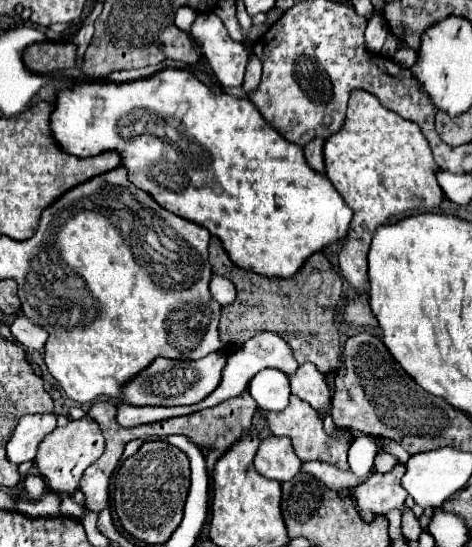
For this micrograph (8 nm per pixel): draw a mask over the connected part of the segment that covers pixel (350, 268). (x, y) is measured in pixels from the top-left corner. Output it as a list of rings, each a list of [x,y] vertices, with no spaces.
[[[362,89],[352,91],[342,129],[324,141],[324,163],[326,177],[354,211],[338,261],[344,279],[360,291],[368,281],[366,255],[376,227],[392,215],[410,209],[434,209],[442,203],[442,189],[436,181],[438,165],[420,127],[386,109]]]

